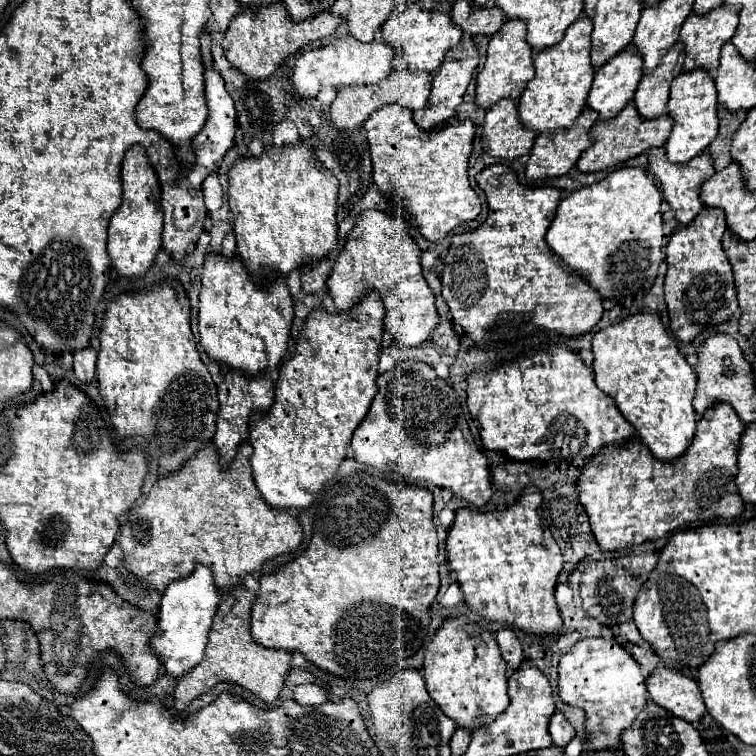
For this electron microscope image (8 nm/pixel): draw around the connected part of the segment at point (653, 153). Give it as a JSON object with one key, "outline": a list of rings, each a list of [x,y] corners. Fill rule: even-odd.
{"outline":[[[663,147],[659,149],[651,149],[649,151],[649,167],[647,171],[659,181],[661,185],[661,193],[665,197],[665,201],[671,205],[671,209],[675,211],[675,219],[681,223],[681,225],[689,225],[697,215],[699,211],[703,209],[703,203],[699,201],[699,189],[701,185],[715,173],[713,171],[713,161],[707,153],[701,153],[697,155],[695,159],[691,159],[689,163],[681,163],[681,165],[673,165],[667,161],[665,157],[665,151]]]}

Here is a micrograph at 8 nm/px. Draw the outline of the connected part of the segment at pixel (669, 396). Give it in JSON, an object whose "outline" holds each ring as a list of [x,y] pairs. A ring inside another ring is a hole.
{"outline":[[[637,313],[593,337],[593,373],[601,391],[615,399],[621,415],[635,427],[659,461],[675,463],[693,443],[697,415],[691,405],[697,375],[653,313]]]}

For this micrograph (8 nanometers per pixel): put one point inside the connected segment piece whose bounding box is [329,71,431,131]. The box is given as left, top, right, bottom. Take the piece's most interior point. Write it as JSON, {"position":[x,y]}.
{"position":[353,105]}

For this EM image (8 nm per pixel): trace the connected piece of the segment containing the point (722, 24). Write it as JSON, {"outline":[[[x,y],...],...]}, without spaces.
{"outline":[[[721,5],[715,11],[709,11],[707,15],[699,17],[699,15],[689,15],[687,21],[681,27],[681,35],[679,41],[685,45],[685,63],[683,63],[683,71],[695,71],[695,69],[703,69],[713,73],[719,67],[719,53],[721,47],[731,41],[731,35],[737,29],[739,17],[737,17],[739,7],[731,7],[731,5]]]}

